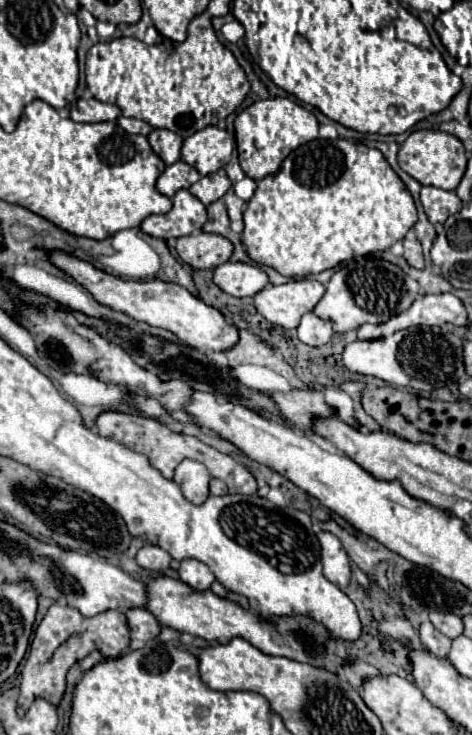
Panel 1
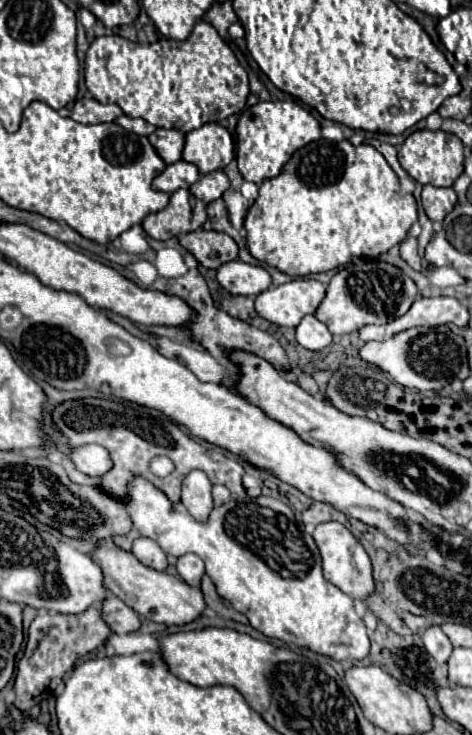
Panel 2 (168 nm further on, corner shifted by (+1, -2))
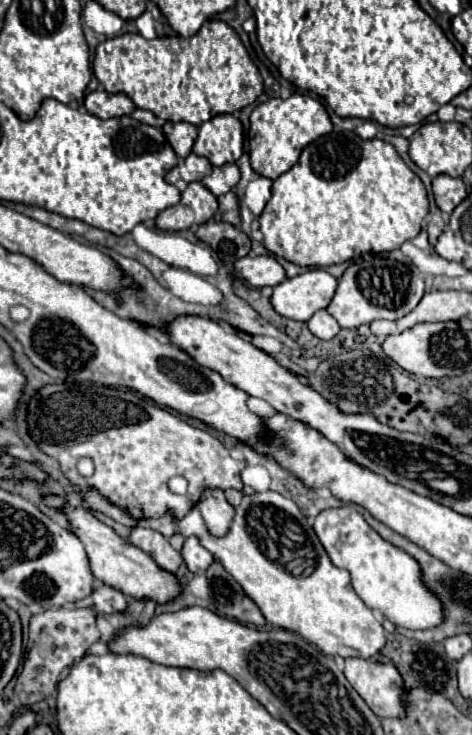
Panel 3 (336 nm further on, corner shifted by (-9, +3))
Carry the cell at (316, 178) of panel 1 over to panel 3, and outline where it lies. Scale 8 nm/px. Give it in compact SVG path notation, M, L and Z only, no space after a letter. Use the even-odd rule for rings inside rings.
M330 132L330 134L314 140L312 144L308 144L302 150L300 160L288 172L284 172L282 176L278 176L274 180L274 184L272 184L272 198L268 200L268 204L266 204L264 212L260 214L258 222L260 222L260 230L264 234L264 246L266 246L268 252L272 252L274 256L280 256L280 258L286 258L288 262L298 264L298 266L324 268L324 266L342 264L342 262L350 260L354 254L364 254L364 252L378 254L390 252L394 248L400 248L402 242L412 240L414 236L418 236L418 232L422 228L422 220L424 220L426 214L428 214L428 194L426 194L426 188L424 188L422 180L404 164L404 160L398 156L398 152L396 152L396 148L392 144L388 144L384 140L378 140L378 138L362 140L354 132Z

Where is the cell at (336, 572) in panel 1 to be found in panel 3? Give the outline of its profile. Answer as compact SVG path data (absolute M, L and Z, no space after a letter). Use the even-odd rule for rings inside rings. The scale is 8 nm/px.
M350 506L330 508L318 514L314 522L322 546L326 548L334 566L352 574L352 586L368 608L380 610L392 624L412 630L432 628L442 622L442 606L420 580L420 566L404 550L382 540L374 528Z

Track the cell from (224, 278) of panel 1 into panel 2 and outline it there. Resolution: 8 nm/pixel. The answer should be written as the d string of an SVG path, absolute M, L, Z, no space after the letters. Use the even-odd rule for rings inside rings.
M240 259L224 263L218 269L218 283L232 295L250 295L256 297L258 293L266 291L272 283L268 271L260 265L250 265Z

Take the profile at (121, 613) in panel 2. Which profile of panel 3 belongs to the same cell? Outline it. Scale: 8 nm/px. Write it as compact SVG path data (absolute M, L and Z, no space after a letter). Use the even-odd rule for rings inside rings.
M102 584L100 588L96 586L96 590L90 598L94 602L96 612L100 612L100 614L116 614L116 612L124 612L128 608L128 598L120 590L106 586L106 584Z

